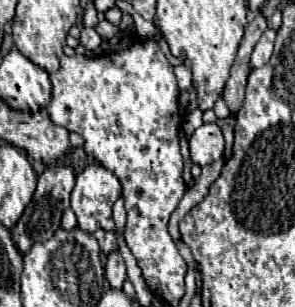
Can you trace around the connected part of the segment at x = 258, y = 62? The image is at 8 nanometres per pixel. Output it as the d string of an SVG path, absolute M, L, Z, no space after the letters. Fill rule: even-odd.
M269 28L259 38L259 42L257 42L257 46L255 46L253 54L251 54L251 68L261 68L261 66L265 66L269 62L271 52L273 52L273 42L275 42L275 30Z

